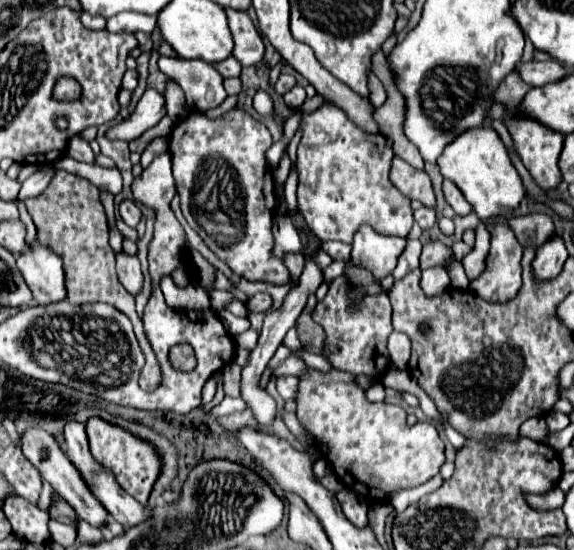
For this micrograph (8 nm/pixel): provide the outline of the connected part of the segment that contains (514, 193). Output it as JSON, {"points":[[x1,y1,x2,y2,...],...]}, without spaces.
{"points":[[472,128,460,134,454,142,450,142,442,156,438,158,438,166,444,178,452,180,466,200,472,204,474,214,486,222,492,216,510,216,526,196,522,180,494,128]]}

